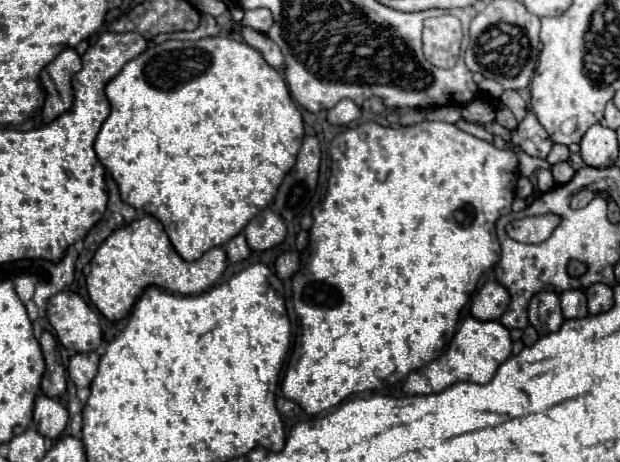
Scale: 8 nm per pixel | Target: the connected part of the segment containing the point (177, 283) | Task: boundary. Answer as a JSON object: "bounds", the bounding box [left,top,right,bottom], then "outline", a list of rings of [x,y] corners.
{"bounds":[86,216,226,322],"outline":[[[140,216],[132,224],[114,230],[104,240],[94,254],[90,268],[92,270],[86,280],[90,300],[108,320],[116,322],[130,314],[138,296],[150,286],[182,296],[206,292],[226,270],[226,254],[224,248],[212,248],[200,260],[184,262],[170,244],[162,224],[154,216]]]}

